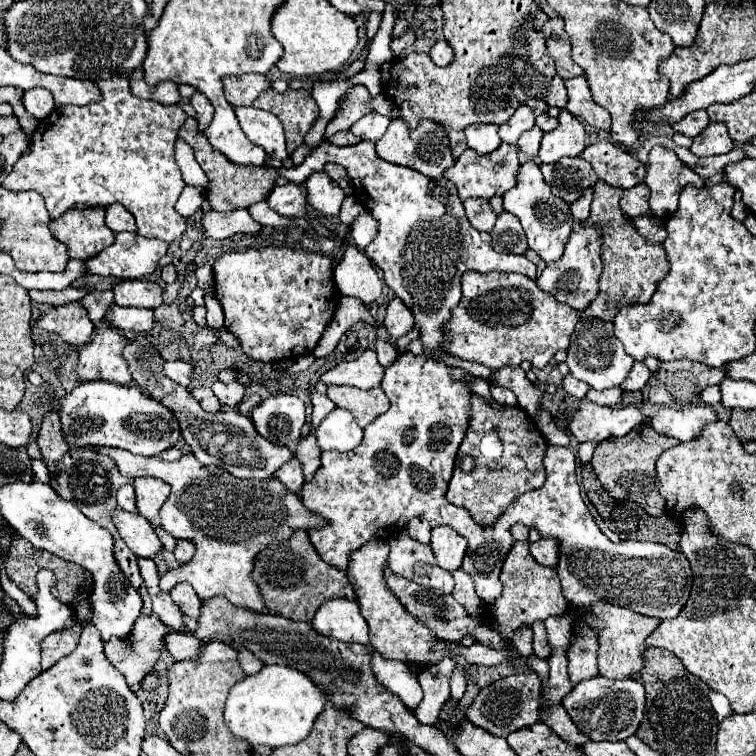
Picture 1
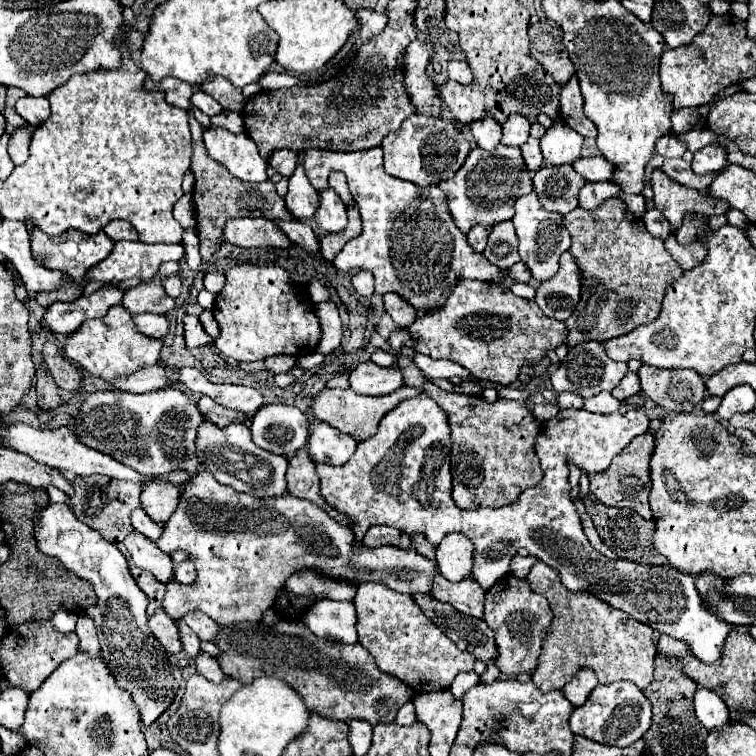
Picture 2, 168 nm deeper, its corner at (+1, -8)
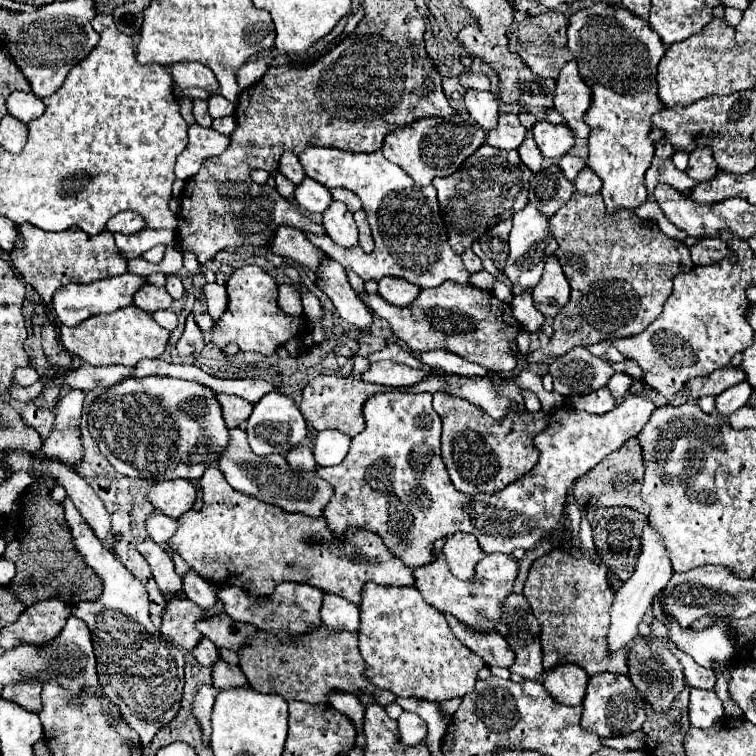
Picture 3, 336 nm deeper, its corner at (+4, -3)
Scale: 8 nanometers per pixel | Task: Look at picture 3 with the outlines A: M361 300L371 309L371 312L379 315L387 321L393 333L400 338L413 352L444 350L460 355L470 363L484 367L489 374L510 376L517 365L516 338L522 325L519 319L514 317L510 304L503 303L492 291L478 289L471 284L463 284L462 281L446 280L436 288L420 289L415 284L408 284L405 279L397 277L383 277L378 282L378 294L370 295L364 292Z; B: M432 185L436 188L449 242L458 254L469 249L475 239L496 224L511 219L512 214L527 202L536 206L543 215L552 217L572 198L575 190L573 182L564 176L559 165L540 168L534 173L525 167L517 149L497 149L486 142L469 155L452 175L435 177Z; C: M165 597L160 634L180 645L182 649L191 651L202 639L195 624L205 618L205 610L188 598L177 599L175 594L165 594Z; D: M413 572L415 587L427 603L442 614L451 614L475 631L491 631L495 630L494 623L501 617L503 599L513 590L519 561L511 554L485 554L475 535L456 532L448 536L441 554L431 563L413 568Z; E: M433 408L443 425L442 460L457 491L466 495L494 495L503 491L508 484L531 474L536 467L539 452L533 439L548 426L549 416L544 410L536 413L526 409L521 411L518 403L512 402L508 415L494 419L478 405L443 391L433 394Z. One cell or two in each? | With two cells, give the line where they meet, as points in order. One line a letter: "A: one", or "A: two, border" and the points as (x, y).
A: two, border (421, 289), (408, 306), (400, 307), (391, 304), (378, 294)
B: two, border (534, 173), (528, 182), (528, 201)
C: one
D: two, border (440, 554), (447, 568), (460, 579), (471, 578), (476, 563), (485, 554)
E: one

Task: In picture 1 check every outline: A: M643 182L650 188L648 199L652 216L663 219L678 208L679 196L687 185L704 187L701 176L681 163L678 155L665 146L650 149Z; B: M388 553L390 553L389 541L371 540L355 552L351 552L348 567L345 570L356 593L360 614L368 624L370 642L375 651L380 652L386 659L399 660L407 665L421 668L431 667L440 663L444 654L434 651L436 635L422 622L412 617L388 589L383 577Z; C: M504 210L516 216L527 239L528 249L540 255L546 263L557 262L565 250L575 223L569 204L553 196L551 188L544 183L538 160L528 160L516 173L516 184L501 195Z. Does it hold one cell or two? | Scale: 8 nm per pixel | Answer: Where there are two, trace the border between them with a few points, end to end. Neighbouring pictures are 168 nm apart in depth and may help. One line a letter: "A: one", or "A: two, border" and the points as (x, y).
A: one
B: one
C: one

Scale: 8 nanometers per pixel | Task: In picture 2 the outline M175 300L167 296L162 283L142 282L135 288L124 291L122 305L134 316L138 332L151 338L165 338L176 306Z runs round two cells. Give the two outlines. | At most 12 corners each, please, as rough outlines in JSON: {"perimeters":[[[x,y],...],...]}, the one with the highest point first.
{"perimeters":[[[162,283],[124,291],[122,305],[137,314],[173,314]],[[144,313],[134,316],[144,336],[167,336],[172,324],[168,315]]]}

